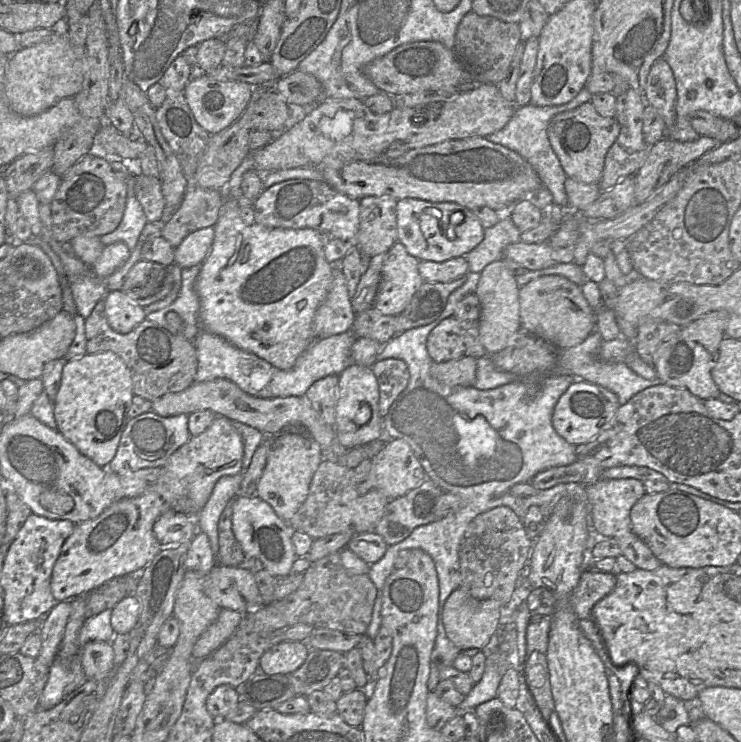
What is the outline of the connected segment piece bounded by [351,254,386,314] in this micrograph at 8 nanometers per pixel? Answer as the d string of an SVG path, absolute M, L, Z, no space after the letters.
M379 254L369 259L368 267L362 274L351 298L352 308L356 314L374 305L385 257L386 254Z

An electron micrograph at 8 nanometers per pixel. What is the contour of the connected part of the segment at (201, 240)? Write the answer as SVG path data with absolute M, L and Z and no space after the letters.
M214 227L198 229L190 233L175 247L174 263L180 268L189 268L202 264L211 249L214 240Z

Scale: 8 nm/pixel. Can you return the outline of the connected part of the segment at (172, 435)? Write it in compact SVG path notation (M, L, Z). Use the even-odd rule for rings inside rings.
M153 410L129 419L108 470L115 474L125 474L144 468L162 467L191 438L188 420L189 416L186 414L163 417Z

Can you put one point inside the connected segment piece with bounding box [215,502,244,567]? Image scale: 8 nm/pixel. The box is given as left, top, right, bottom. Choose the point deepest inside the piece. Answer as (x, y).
(230, 554)

